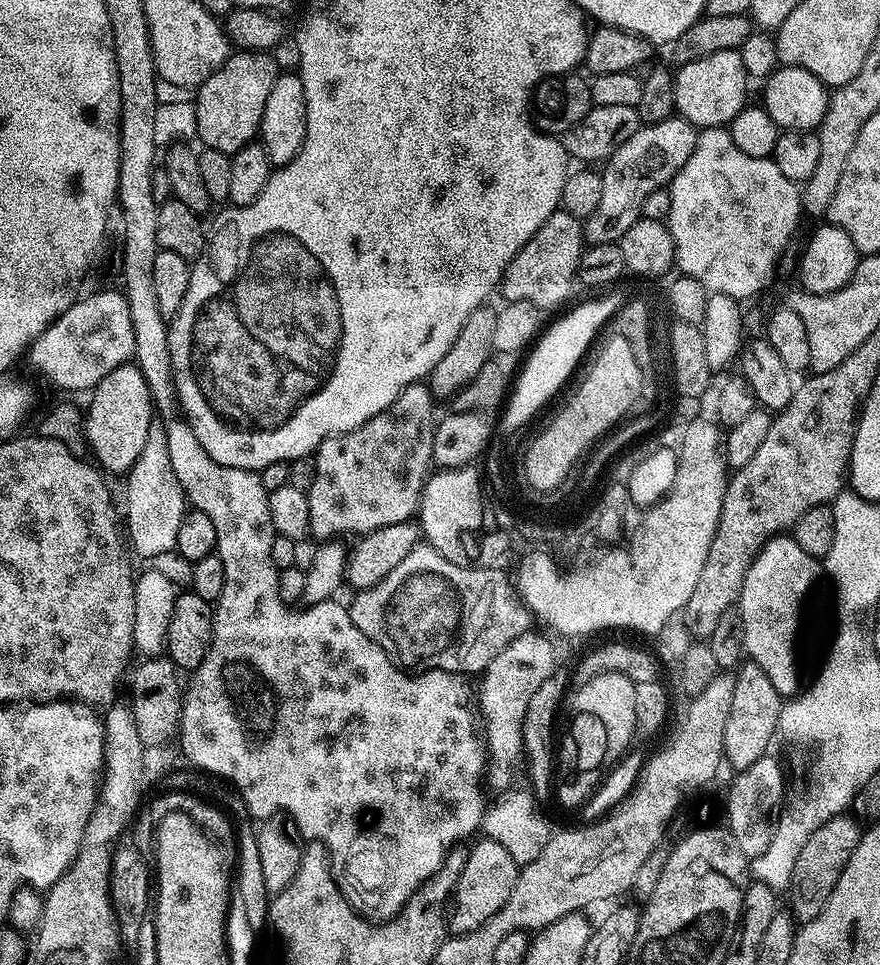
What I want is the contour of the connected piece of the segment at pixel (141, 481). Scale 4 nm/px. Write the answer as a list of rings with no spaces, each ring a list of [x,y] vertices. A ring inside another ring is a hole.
[[[154,414],[146,429],[142,450],[126,477],[126,528],[135,554],[146,560],[158,558],[175,549],[178,525],[186,511],[186,497],[170,466],[169,438],[165,419]]]

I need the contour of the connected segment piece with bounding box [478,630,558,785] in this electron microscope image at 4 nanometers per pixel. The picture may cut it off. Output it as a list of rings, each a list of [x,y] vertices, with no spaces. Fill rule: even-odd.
[[[529,630],[521,634],[518,638],[514,638],[514,642],[510,642],[510,646],[506,646],[506,650],[502,650],[502,654],[498,654],[498,658],[494,658],[494,662],[490,662],[490,666],[484,669],[480,684],[480,692],[478,688],[478,712],[484,715],[484,724],[482,720],[482,736],[486,741],[486,780],[492,784],[508,784],[513,783],[511,772],[516,767],[521,767],[522,757],[525,755],[523,742],[523,718],[526,717],[526,708],[529,705],[530,698],[538,691],[538,686],[550,678],[552,671],[557,667],[556,652],[552,649],[552,644],[544,636],[539,636],[536,630]]]

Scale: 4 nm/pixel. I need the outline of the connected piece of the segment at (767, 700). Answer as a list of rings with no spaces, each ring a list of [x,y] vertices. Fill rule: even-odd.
[[[748,662],[735,673],[734,703],[730,706],[730,718],[726,718],[724,760],[736,772],[754,766],[758,758],[769,751],[772,739],[777,739],[780,726],[782,698],[773,683],[756,664]],[[744,668],[744,669],[743,669]],[[741,671],[741,672],[740,672]]]

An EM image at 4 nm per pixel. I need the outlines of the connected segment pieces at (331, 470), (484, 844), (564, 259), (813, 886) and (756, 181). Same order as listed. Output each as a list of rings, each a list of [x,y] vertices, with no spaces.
[[[427,383],[408,384],[374,418],[362,422],[349,432],[340,432],[337,436],[328,436],[320,443],[314,453],[316,473],[314,482],[308,487],[308,505],[310,506],[310,532],[314,537],[332,538],[338,532],[373,532],[382,526],[392,526],[417,515],[420,497],[430,475],[432,463],[432,403],[434,397]]]
[[[480,838],[476,845],[471,845],[468,848],[466,866],[462,866],[462,874],[450,897],[450,911],[446,916],[447,931],[465,936],[490,922],[490,918],[494,918],[494,914],[498,914],[498,910],[506,906],[506,898],[510,898],[510,890],[514,890],[514,882],[519,873],[520,868],[514,858],[498,842]]]
[[[557,210],[554,214],[550,214],[550,218],[546,218],[546,222],[542,222],[542,226],[538,226],[534,238],[530,238],[530,242],[526,242],[526,246],[522,246],[522,250],[518,250],[518,254],[514,254],[514,258],[506,266],[504,276],[499,282],[499,295],[504,295],[505,301],[534,302],[534,306],[538,306],[542,310],[558,307],[572,292],[572,280],[574,284],[580,271],[580,256],[584,253],[585,247],[586,241],[581,217]]]
[[[841,814],[822,822],[810,838],[806,838],[806,846],[798,854],[798,862],[794,862],[792,875],[792,908],[790,912],[800,924],[810,922],[822,914],[830,894],[834,894],[834,886],[838,886],[838,878],[842,878],[842,870],[846,870],[846,862],[850,862],[850,854],[858,846],[862,835],[862,824],[855,815]]]
[[[727,127],[699,129],[694,150],[690,154],[690,158],[682,166],[682,170],[676,172],[676,177],[673,178],[668,188],[668,193],[670,194],[670,214],[666,223],[674,242],[674,250],[676,251],[674,264],[678,269],[679,275],[689,276],[698,282],[702,282],[702,286],[707,288],[709,293],[726,294],[730,298],[741,302],[747,301],[747,296],[758,295],[775,278],[776,267],[779,266],[780,259],[784,256],[784,251],[791,246],[792,239],[795,238],[796,231],[800,228],[802,192],[798,187],[797,181],[786,178],[786,174],[782,174],[782,170],[778,170],[778,166],[771,158],[750,158],[750,154],[742,154],[742,150],[738,150],[738,146],[734,146],[734,138],[730,138]]]

